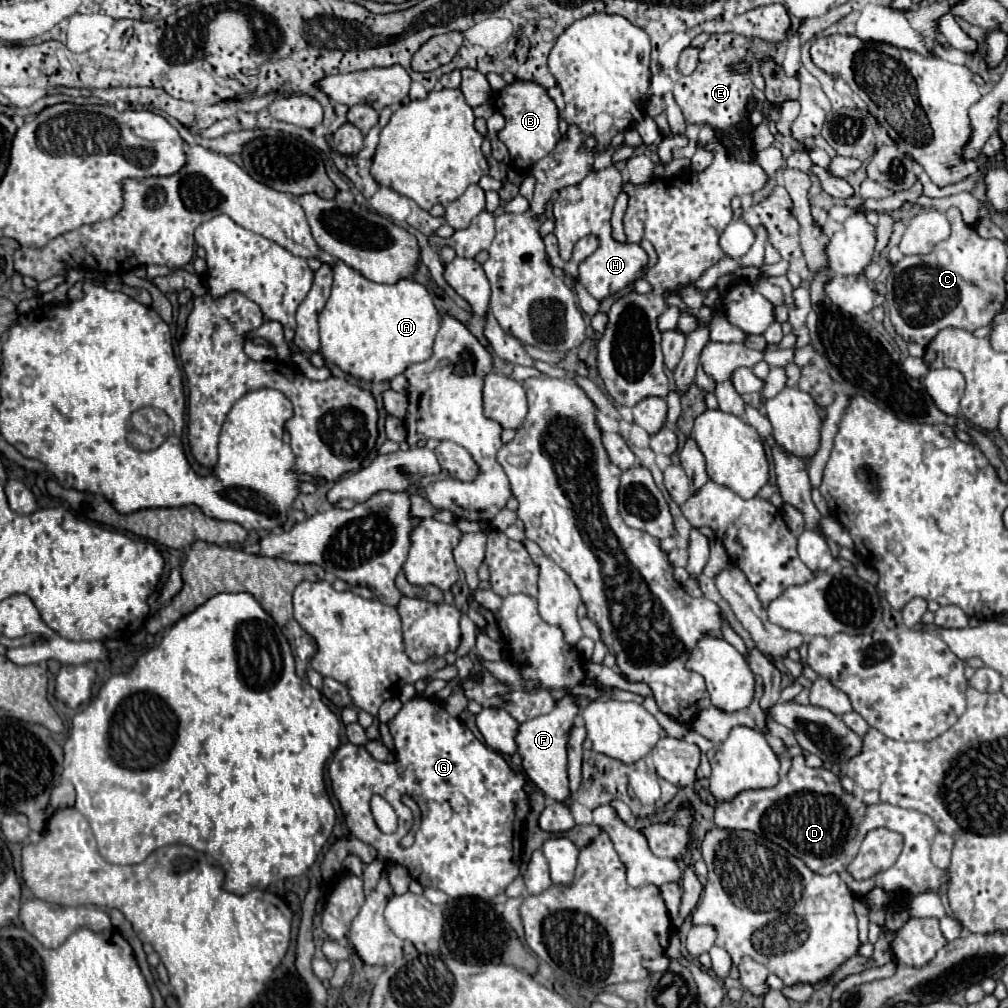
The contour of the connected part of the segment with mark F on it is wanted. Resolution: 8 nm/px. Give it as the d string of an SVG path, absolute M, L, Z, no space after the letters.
M568 695L556 703L556 707L550 711L550 715L542 715L542 717L522 723L518 737L516 737L518 753L522 757L522 769L524 769L526 777L538 789L542 789L542 793L546 797L550 797L566 807L572 805L568 775L566 775L566 741L568 741L570 729L574 725L576 713L578 713L578 705L574 703L574 697Z

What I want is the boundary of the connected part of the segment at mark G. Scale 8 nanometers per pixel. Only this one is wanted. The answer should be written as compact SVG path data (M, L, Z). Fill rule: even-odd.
M414 697L404 703L388 727L396 745L396 763L376 761L364 747L346 743L338 747L328 765L332 791L342 807L350 833L372 845L378 851L378 857L390 863L402 863L422 887L440 889L450 897L480 897L484 901L504 893L520 871L522 851L520 843L514 841L514 821L518 811L522 811L520 817L528 815L528 797L522 789L524 777L518 771L512 771L500 753L480 743L460 719L450 717L440 705L434 705L424 697ZM372 793L394 803L400 803L402 795L412 795L418 803L422 809L422 827L416 831L412 847L400 847L400 827L394 835L386 835L376 827L370 813Z

